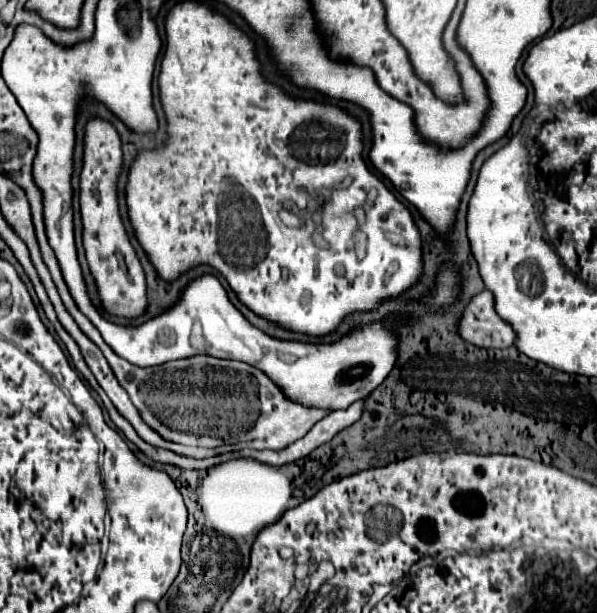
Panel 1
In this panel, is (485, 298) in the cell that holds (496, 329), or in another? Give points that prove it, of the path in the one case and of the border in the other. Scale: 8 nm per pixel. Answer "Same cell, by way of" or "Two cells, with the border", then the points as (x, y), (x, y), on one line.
Same cell, by way of (490, 314)

